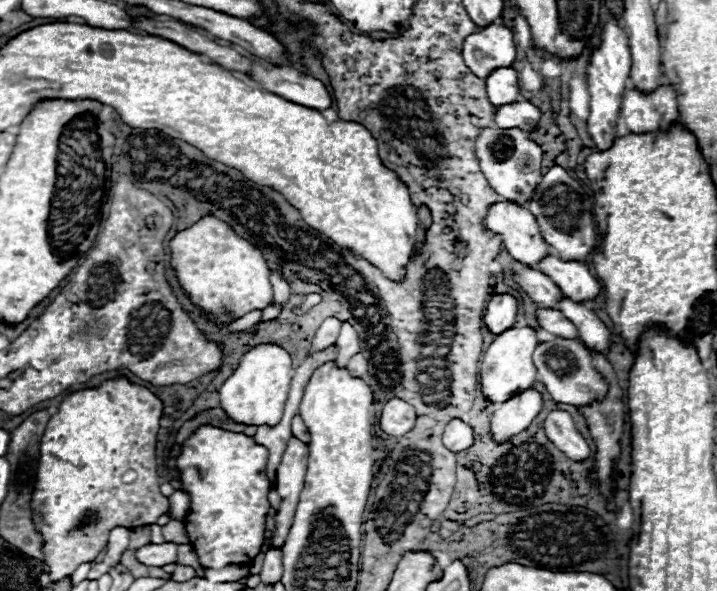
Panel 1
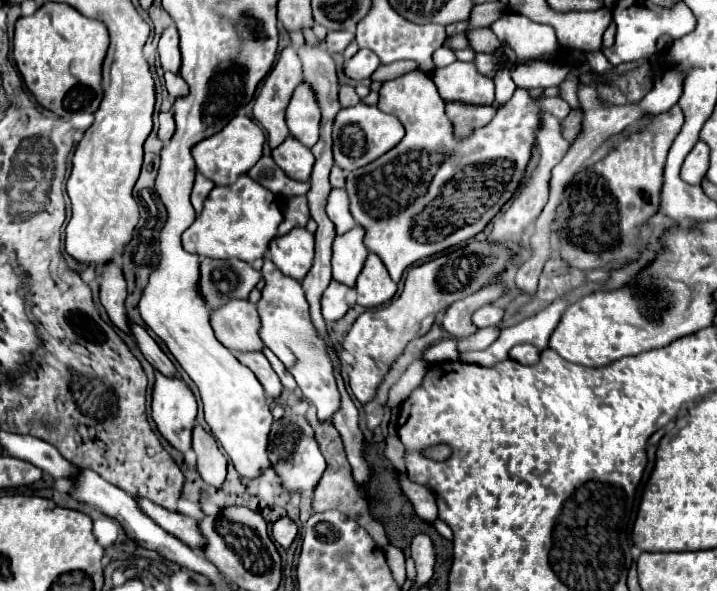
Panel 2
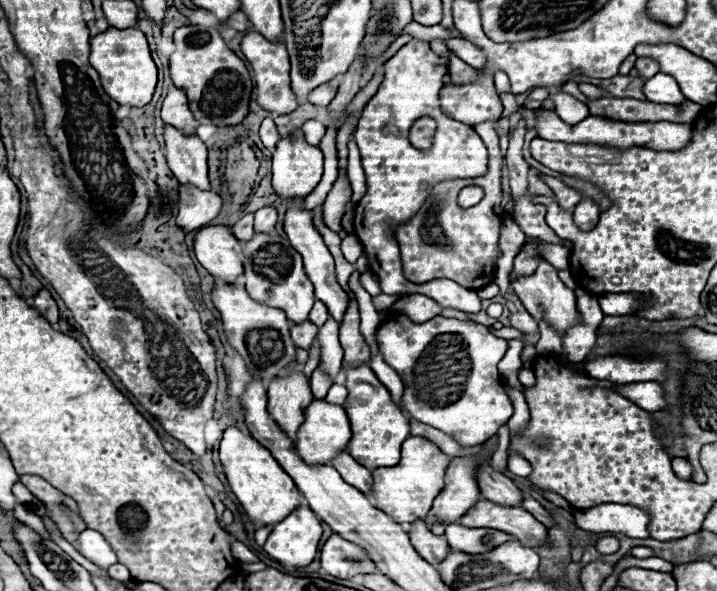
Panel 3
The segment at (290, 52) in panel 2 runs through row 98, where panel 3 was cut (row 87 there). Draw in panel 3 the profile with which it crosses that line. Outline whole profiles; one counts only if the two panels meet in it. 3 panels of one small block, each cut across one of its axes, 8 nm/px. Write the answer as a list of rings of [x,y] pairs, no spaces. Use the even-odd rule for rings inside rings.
[[[252,32],[252,34],[244,36],[240,46],[242,46],[242,52],[248,58],[252,70],[254,70],[258,106],[262,110],[270,112],[272,116],[280,116],[280,114],[292,112],[292,108],[296,108],[298,102],[296,102],[296,96],[290,90],[290,60],[288,60],[288,52],[284,48],[284,40],[272,44],[264,36],[260,36],[258,32]]]

